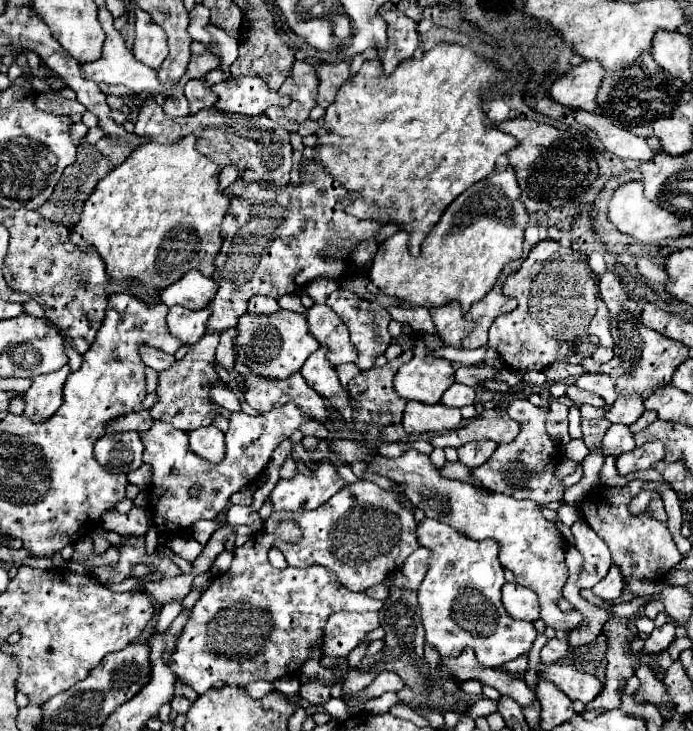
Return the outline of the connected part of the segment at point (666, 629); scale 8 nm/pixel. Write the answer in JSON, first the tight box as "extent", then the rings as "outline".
{"extent":[643,622,677,654],"outline":[[[667,622],[667,624],[663,624],[661,628],[655,628],[655,630],[649,634],[649,638],[645,640],[643,652],[645,652],[645,654],[657,654],[657,652],[661,652],[661,650],[667,650],[669,644],[675,640],[675,628],[677,628],[675,622]]]}

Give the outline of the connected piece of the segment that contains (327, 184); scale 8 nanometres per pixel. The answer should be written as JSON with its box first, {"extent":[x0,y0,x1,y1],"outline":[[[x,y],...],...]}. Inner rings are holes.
{"extent":[207,160,385,332],"outline":[[[303,160],[299,166],[299,184],[287,184],[287,186],[271,186],[271,182],[245,182],[238,178],[227,186],[225,194],[231,198],[231,206],[227,210],[227,216],[223,218],[221,236],[223,246],[215,258],[215,272],[213,280],[217,282],[219,290],[215,298],[211,300],[211,318],[207,322],[209,330],[223,332],[237,324],[239,316],[245,314],[247,302],[257,296],[283,296],[299,292],[305,282],[311,282],[315,278],[327,278],[341,282],[343,276],[349,274],[349,270],[369,270],[373,264],[373,256],[379,248],[377,232],[385,226],[383,222],[375,220],[355,220],[355,216],[349,216],[345,208],[361,198],[361,194],[349,192],[337,178],[327,174],[327,170],[315,162],[315,160]]]}

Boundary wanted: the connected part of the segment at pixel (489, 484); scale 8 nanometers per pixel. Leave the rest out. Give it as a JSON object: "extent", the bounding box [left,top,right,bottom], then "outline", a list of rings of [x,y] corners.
{"extent":[471,400,565,504],"outline":[[[513,400],[507,406],[507,412],[513,420],[517,420],[521,424],[521,432],[519,436],[509,442],[509,444],[499,444],[497,450],[493,452],[493,456],[477,466],[471,468],[471,476],[481,482],[483,488],[493,490],[493,492],[501,492],[507,496],[513,496],[517,500],[533,500],[537,504],[547,504],[553,500],[563,500],[563,492],[565,486],[563,482],[555,476],[555,468],[557,468],[557,444],[555,440],[549,436],[547,432],[547,416],[549,416],[549,408],[539,408],[533,406],[529,400]]]}

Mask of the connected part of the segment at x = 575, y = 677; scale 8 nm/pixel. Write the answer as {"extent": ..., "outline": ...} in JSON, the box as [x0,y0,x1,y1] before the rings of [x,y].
{"extent":[541,662,603,704],"outline":[[[559,662],[549,664],[541,674],[543,678],[559,686],[571,700],[581,700],[583,704],[591,702],[601,692],[601,686],[603,686],[593,674],[577,666],[559,664]]]}

